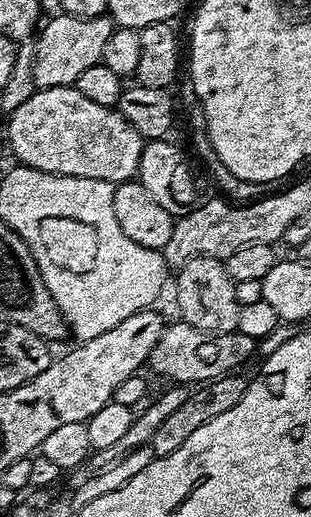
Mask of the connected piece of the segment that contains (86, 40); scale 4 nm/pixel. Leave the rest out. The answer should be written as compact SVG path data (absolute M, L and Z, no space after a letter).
M56 16L36 35L29 47L30 62L26 64L28 83L33 95L51 94L53 90L79 87L82 76L100 62L105 27L91 22Z

